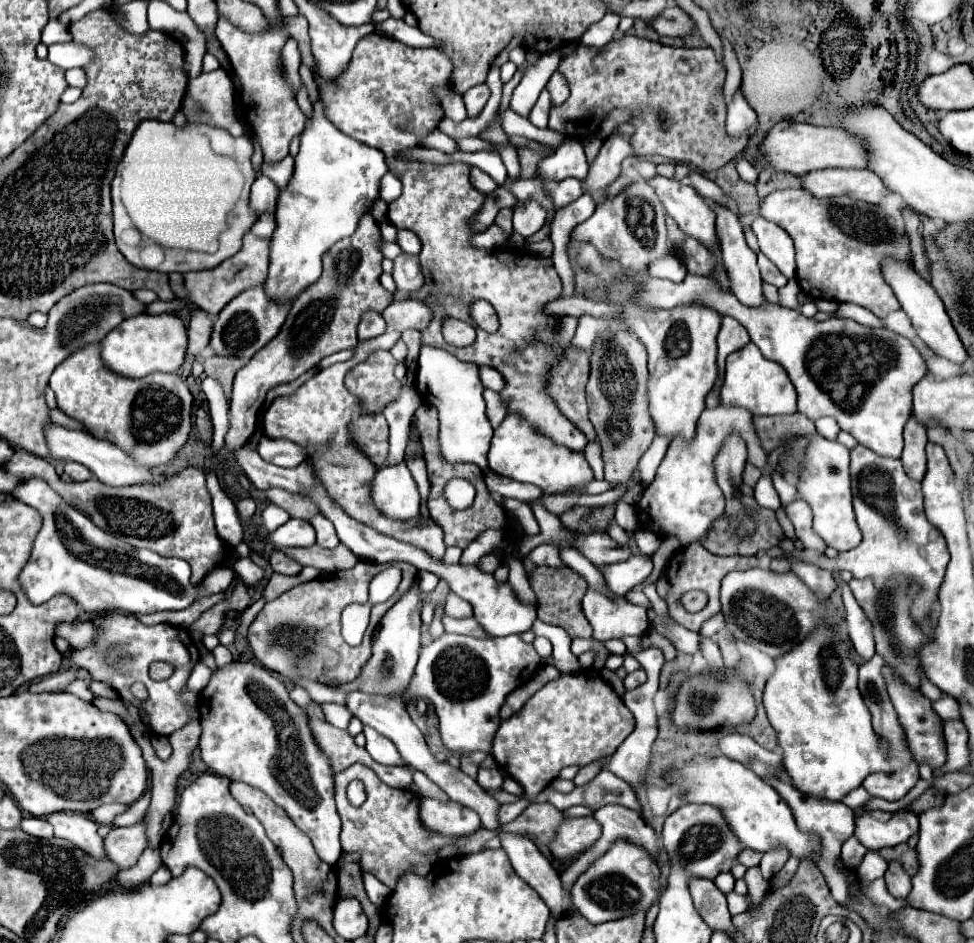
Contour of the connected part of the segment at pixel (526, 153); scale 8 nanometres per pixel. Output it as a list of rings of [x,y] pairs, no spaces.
[[[520,147],[518,149],[518,155],[520,155],[520,167],[522,167],[520,177],[524,177],[524,179],[532,177],[536,165],[542,161],[544,155],[538,153],[538,151],[534,151],[534,149],[530,149],[530,147]]]

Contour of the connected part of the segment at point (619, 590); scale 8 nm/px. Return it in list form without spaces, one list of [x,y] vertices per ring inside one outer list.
[[[628,531],[628,547],[634,557],[622,563],[612,563],[602,567],[606,585],[616,595],[626,595],[632,587],[644,583],[652,573],[652,561],[638,549],[634,531]]]

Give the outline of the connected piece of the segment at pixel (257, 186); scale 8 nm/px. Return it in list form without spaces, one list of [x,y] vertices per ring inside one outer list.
[[[260,175],[252,185],[250,205],[254,205],[254,209],[258,213],[264,213],[264,211],[270,211],[276,207],[276,199],[278,199],[278,187],[274,185],[274,181]]]

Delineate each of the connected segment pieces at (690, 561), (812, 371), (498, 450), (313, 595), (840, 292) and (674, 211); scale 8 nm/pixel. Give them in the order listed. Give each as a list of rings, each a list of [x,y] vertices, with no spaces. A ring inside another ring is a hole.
[[[692,543],[680,551],[676,551],[670,561],[668,561],[668,567],[666,567],[666,575],[668,575],[668,581],[672,585],[670,589],[670,595],[668,595],[668,611],[670,615],[680,623],[684,625],[686,629],[690,631],[700,631],[702,623],[708,621],[712,615],[720,613],[720,581],[722,577],[728,573],[728,571],[734,571],[734,569],[748,569],[748,567],[756,567],[758,565],[758,559],[756,557],[742,557],[742,555],[730,555],[730,557],[720,557],[720,555],[713,555],[707,549],[703,548],[700,543]],[[692,589],[702,589],[706,595],[708,595],[708,605],[698,611],[698,613],[686,613],[682,609],[682,605],[678,603],[678,597],[686,591],[692,591]]]
[[[686,275],[682,283],[646,277],[638,287],[638,297],[656,309],[698,301],[712,305],[720,315],[734,317],[748,329],[762,355],[784,367],[798,391],[798,413],[812,421],[834,417],[840,429],[848,431],[860,445],[884,457],[901,457],[903,429],[910,417],[910,385],[928,371],[924,359],[906,337],[890,329],[866,327],[852,319],[808,319],[794,309],[780,307],[778,289],[766,283],[764,297],[770,303],[760,307],[742,305],[730,291],[700,275]]]
[[[508,415],[502,425],[494,431],[492,445],[488,451],[488,467],[504,477],[512,477],[522,483],[532,483],[540,487],[544,495],[562,493],[584,493],[582,489],[594,479],[592,469],[582,453],[570,451],[566,447],[554,445],[548,437],[542,437],[518,415]]]
[[[358,561],[354,569],[340,571],[330,579],[314,579],[302,585],[292,587],[290,591],[282,593],[278,599],[268,601],[264,609],[256,615],[252,625],[248,627],[248,643],[254,651],[254,657],[268,667],[270,671],[276,671],[284,675],[286,679],[294,681],[296,677],[312,679],[312,681],[336,681],[336,683],[348,683],[354,681],[362,667],[372,657],[372,637],[374,631],[382,619],[382,615],[398,601],[398,595],[402,595],[410,583],[416,577],[416,569],[410,563],[394,563],[400,567],[402,581],[398,591],[384,603],[372,605],[372,619],[364,633],[364,641],[358,647],[350,647],[342,635],[340,635],[340,613],[350,603],[368,603],[368,585],[382,569],[388,565],[382,563],[370,563],[370,561]]]
[[[784,189],[784,191],[770,193],[762,201],[760,215],[780,225],[794,239],[796,263],[798,263],[796,277],[804,295],[812,299],[830,299],[836,303],[842,303],[842,301],[856,303],[870,309],[876,317],[886,317],[890,311],[898,309],[898,299],[882,277],[882,261],[888,257],[896,261],[910,261],[912,251],[906,237],[902,233],[892,231],[892,227],[886,221],[886,213],[880,205],[870,205],[870,203],[852,199],[848,195],[818,199],[806,189]]]
[[[660,175],[648,183],[654,187],[664,209],[684,233],[698,239],[708,249],[716,247],[716,213],[706,205],[704,197],[700,197],[690,185]]]

